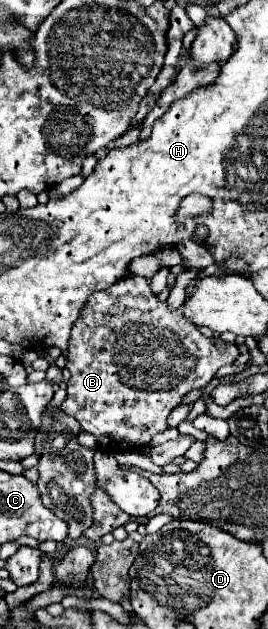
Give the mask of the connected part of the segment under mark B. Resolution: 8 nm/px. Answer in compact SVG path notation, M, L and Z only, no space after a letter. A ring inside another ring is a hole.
M130 275L110 289L94 293L74 323L66 357L66 367L70 371L66 383L68 397L60 409L74 415L82 429L96 437L98 449L104 453L138 451L148 445L156 433L168 429L166 419L186 393L208 385L216 371L222 365L230 365L238 355L236 345L218 341L216 337L204 337L198 325L190 323L184 315L184 307L172 311L168 303L152 295L148 285L142 285L142 277Z

